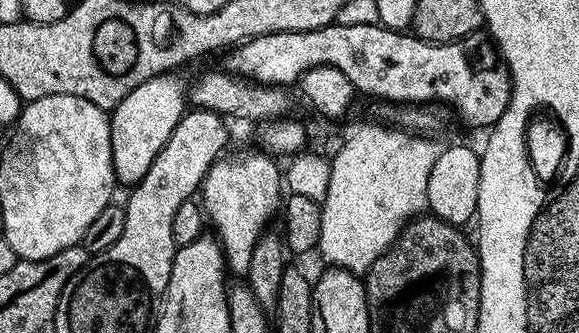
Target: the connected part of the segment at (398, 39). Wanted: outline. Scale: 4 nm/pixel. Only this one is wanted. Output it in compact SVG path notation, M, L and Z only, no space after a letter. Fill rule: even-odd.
M335 22L320 30L264 34L245 40L238 45L242 49L242 70L238 75L255 84L291 86L297 85L310 68L332 66L347 76L355 93L363 92L375 96L378 102L399 106L447 104L468 127L483 130L493 128L504 110L508 110L512 90L510 71L493 40L485 35L433 44L402 30L384 28L377 22L342 23Z

